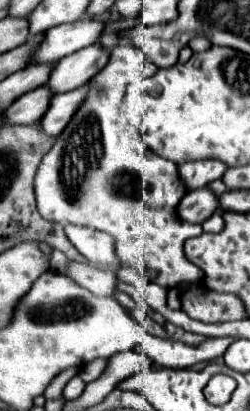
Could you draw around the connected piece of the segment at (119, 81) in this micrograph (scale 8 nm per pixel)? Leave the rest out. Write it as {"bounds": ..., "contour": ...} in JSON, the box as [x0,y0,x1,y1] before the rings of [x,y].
{"bounds":[35,44,203,288],"contour":[[[117,44],[113,50],[109,50],[107,66],[89,82],[87,98],[81,102],[65,130],[57,136],[53,148],[41,160],[35,174],[35,196],[43,218],[59,224],[69,222],[89,226],[111,234],[115,240],[115,252],[123,264],[129,264],[139,272],[147,272],[147,280],[157,282],[159,286],[175,288],[181,282],[197,282],[203,278],[201,270],[189,262],[183,252],[185,240],[199,236],[203,230],[199,224],[181,222],[175,214],[175,208],[185,194],[185,188],[177,178],[177,164],[153,154],[153,150],[145,146],[141,134],[119,116],[125,86],[137,72],[141,72],[145,62],[147,58],[137,46]]]}

